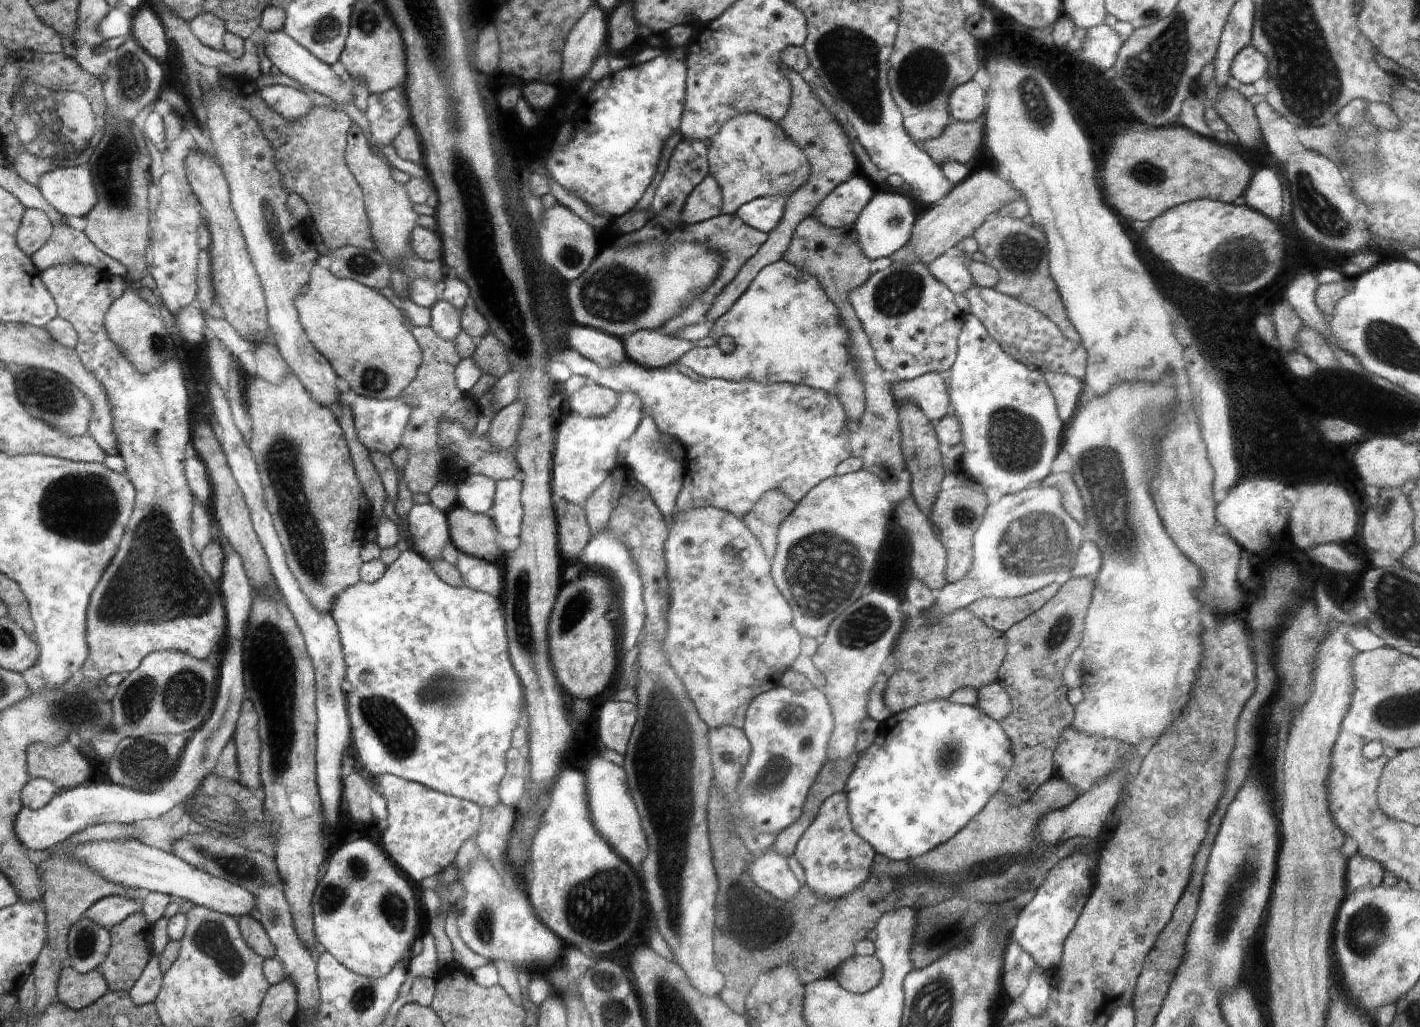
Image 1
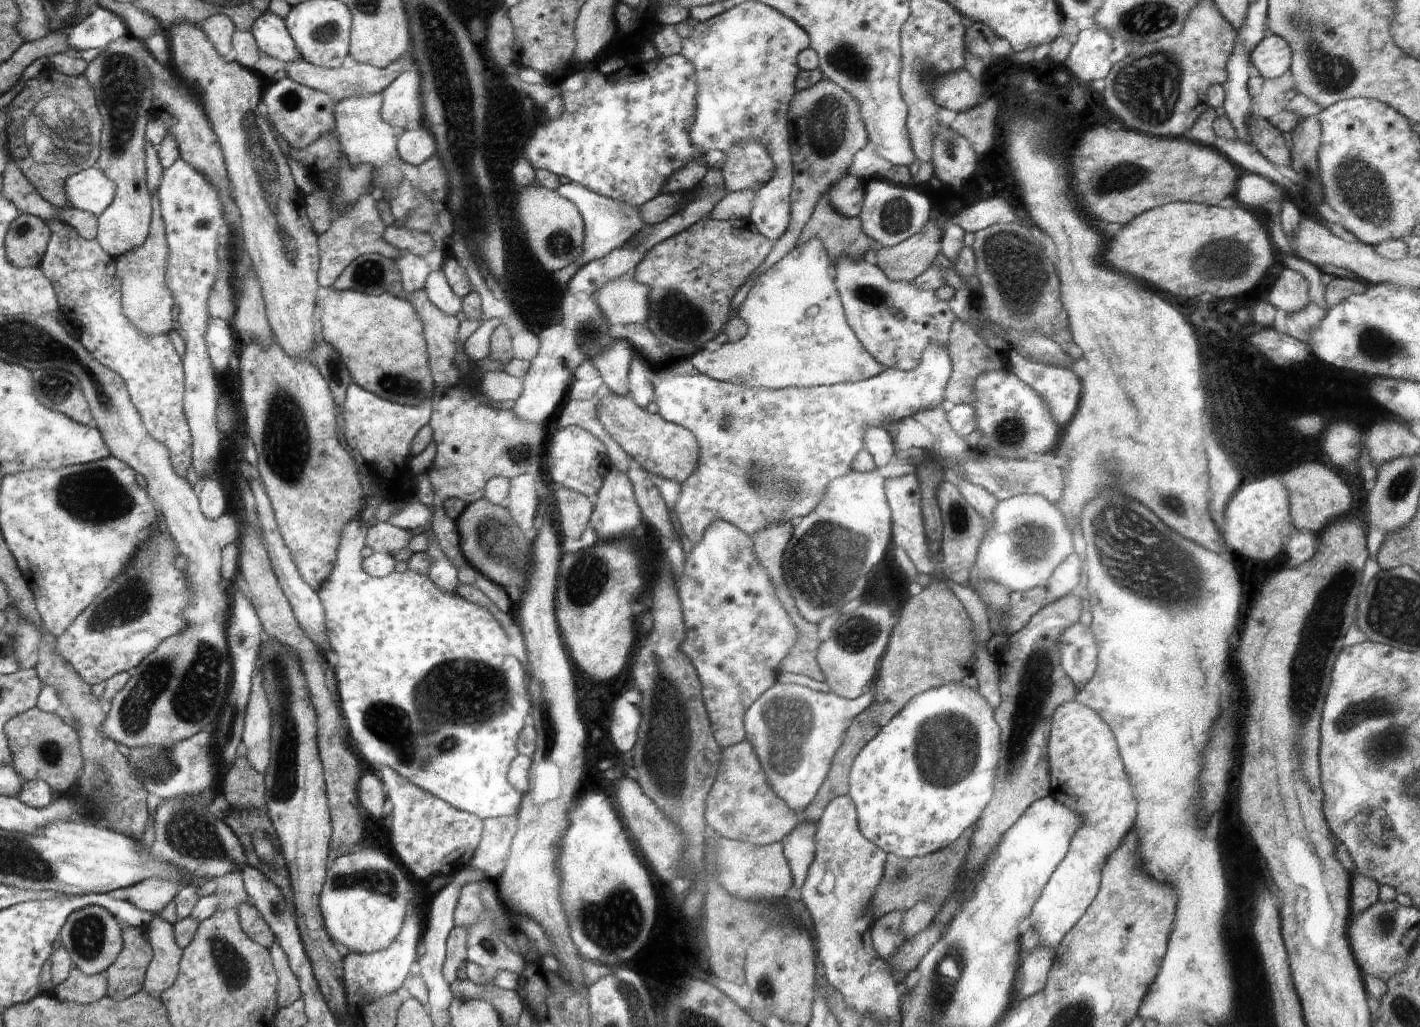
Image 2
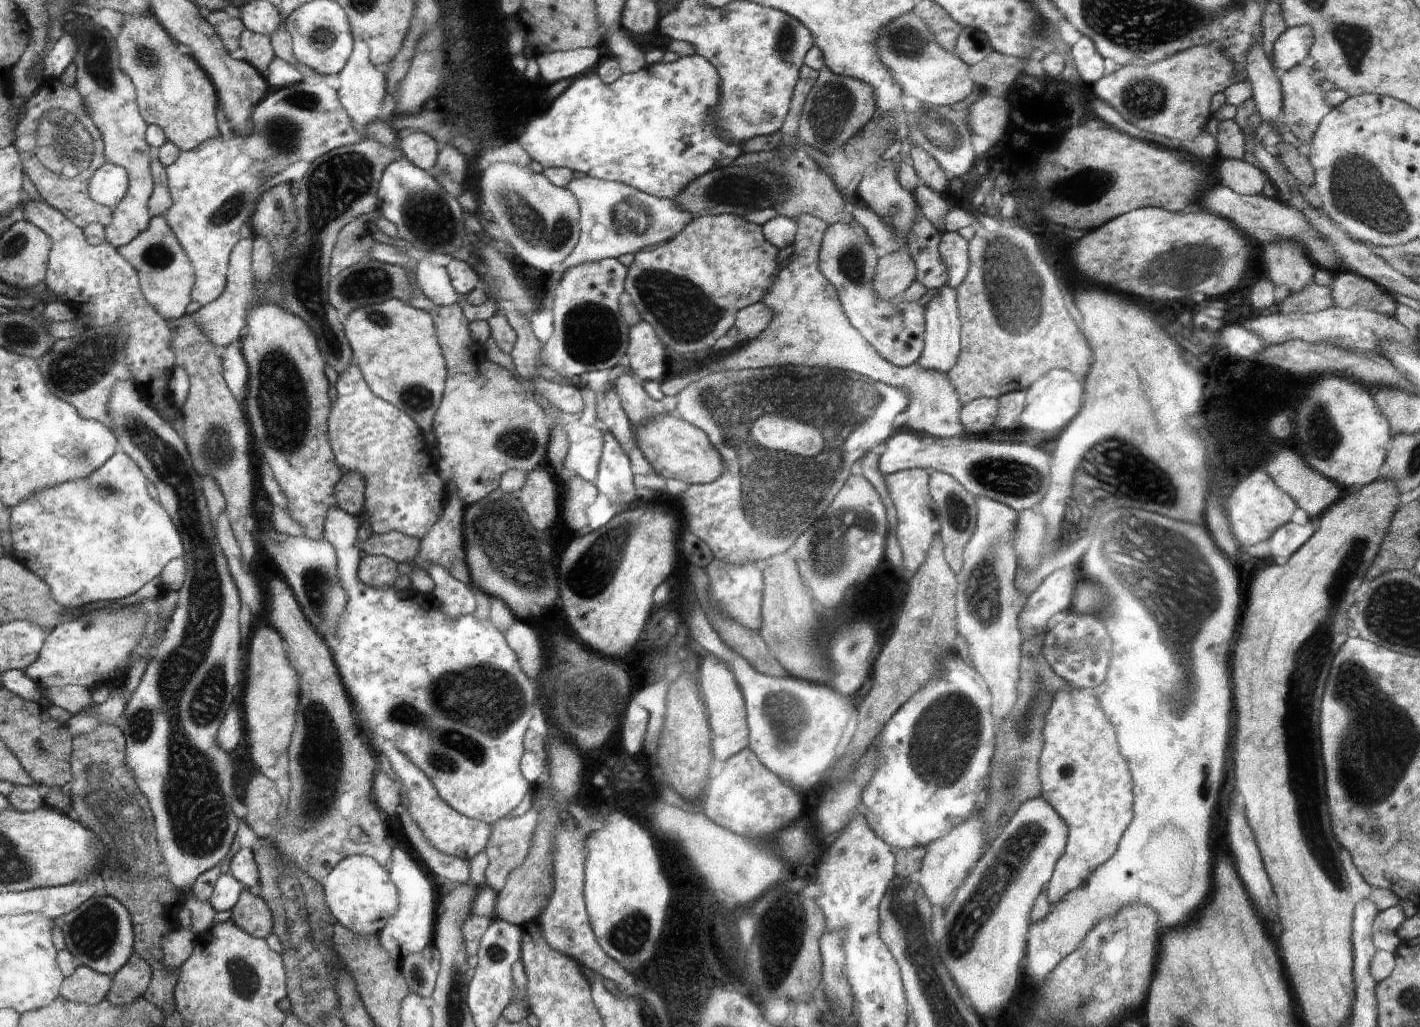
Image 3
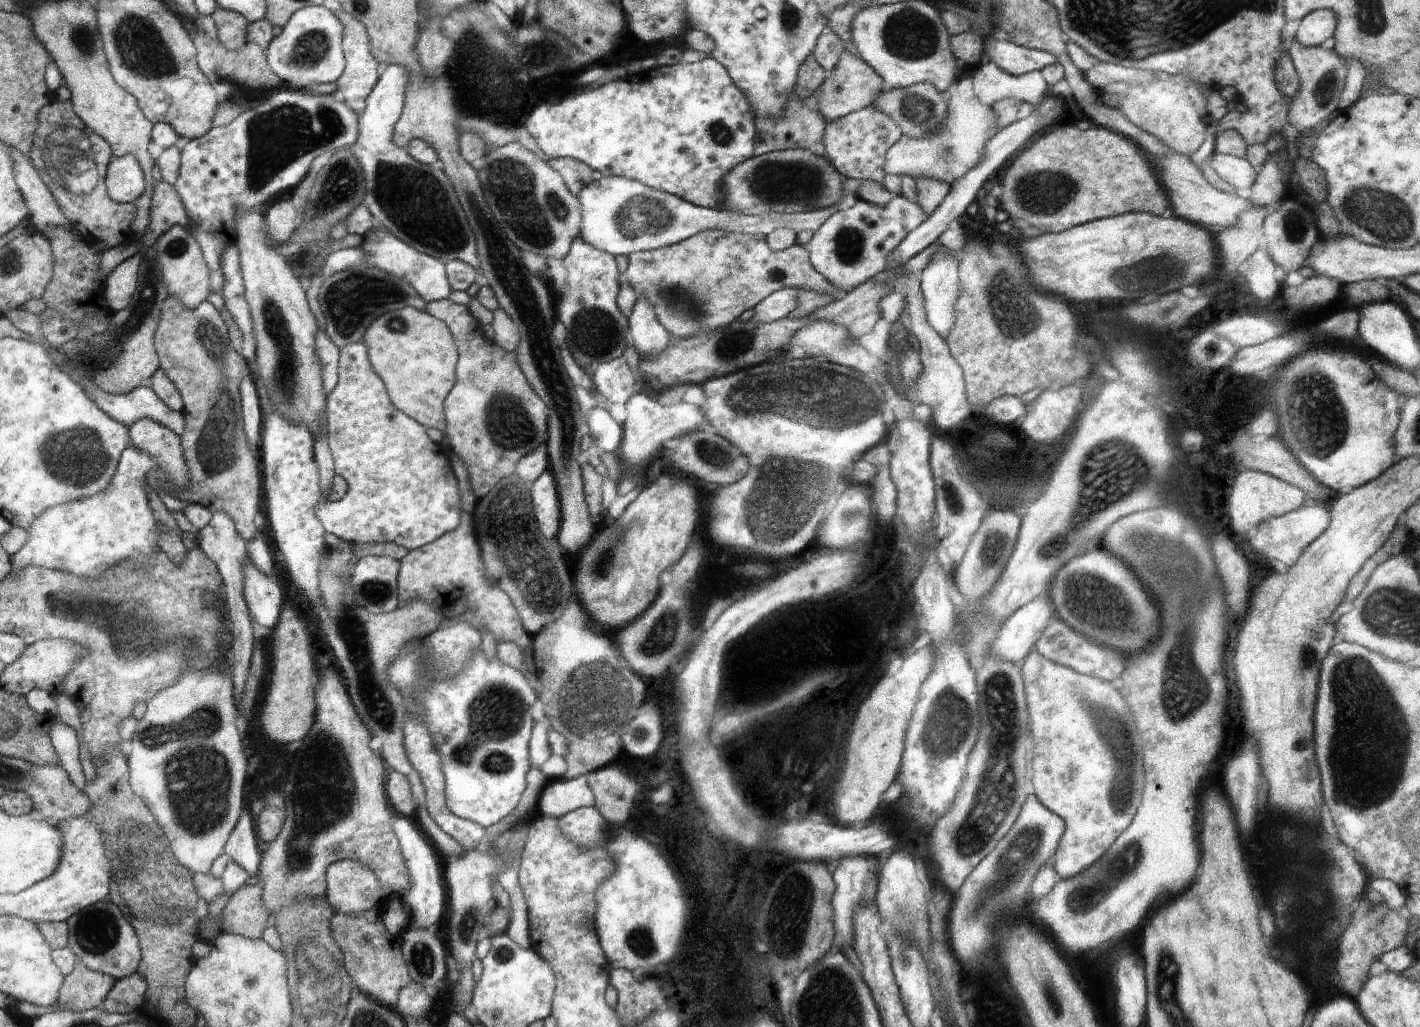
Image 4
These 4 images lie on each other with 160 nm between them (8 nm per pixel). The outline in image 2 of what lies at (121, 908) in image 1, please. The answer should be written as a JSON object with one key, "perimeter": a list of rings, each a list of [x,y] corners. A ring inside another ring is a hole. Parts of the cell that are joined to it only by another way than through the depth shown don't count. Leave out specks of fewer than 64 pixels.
{"perimeter":[[[151,878],[144,880],[143,883],[134,884],[126,890],[110,892],[110,896],[136,906],[138,910],[148,911],[154,916],[156,912],[173,903],[176,892],[182,886],[182,882],[174,882],[174,880],[168,882],[166,878]]]}

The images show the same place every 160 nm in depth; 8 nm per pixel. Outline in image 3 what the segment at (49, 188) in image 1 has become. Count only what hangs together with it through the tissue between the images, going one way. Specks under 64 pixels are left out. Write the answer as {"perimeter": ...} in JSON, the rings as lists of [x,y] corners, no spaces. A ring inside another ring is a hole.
{"perimeter":[[[106,162],[92,175],[90,193],[97,203],[114,209],[127,194],[129,186],[130,173],[127,169]]]}

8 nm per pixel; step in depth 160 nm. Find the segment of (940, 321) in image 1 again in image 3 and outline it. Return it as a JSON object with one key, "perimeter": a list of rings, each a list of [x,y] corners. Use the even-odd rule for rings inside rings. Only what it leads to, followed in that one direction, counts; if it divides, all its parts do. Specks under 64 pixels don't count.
{"perimeter":[[[852,216],[852,221],[825,225],[823,239],[819,248],[820,272],[836,287],[840,302],[850,324],[877,350],[877,353],[899,369],[917,362],[923,351],[925,333],[925,306],[907,303],[900,298],[891,301],[878,301],[872,286],[872,279],[879,257],[874,254],[875,244],[864,229]]]}

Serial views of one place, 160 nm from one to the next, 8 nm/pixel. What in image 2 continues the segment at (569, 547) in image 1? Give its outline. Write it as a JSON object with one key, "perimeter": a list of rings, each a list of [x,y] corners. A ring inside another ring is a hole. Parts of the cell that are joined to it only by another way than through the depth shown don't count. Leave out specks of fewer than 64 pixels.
{"perimeter":[[[557,486],[554,489],[556,504],[560,514],[560,532],[562,537],[578,540],[591,518],[592,502],[576,490]]]}

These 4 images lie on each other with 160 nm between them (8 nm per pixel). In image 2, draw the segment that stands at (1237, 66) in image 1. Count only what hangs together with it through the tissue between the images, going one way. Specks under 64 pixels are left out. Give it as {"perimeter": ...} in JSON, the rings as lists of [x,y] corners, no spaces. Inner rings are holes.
{"perimeter":[[[1265,36],[1250,52],[1252,72],[1264,80],[1280,78],[1290,68],[1290,48],[1278,36]]]}

